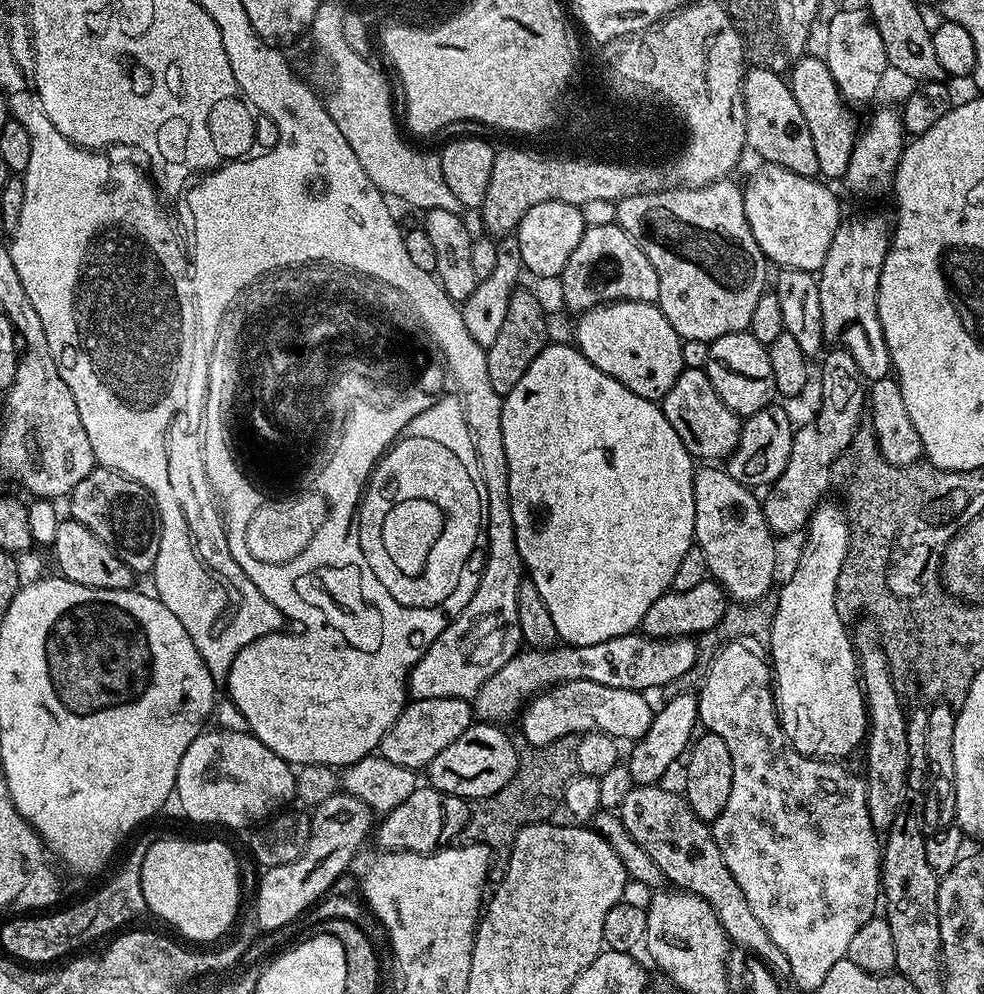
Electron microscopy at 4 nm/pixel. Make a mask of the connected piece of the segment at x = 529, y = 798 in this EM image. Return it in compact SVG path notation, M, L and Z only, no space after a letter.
M555 740L541 748L529 747L519 753L520 765L514 778L492 796L470 804L466 832L473 841L493 850L507 849L526 826L543 824L552 811L561 807L567 784L577 775L576 740Z

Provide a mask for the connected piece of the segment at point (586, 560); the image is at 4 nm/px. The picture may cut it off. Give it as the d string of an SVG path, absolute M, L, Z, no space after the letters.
M555 342L545 344L544 349L538 354L538 358L534 358L534 362L530 362L530 367L526 369L526 374L522 374L521 380L518 381L518 386L514 386L514 390L510 390L508 395L503 397L502 414L500 415L502 418L502 446L506 450L506 466L508 467L508 505L510 506L514 538L518 546L518 554L520 555L523 571L530 574L530 579L534 582L534 586L538 586L538 594L542 594L542 602L546 602L546 610L550 610L550 618L554 618L557 637L568 646L573 644L594 646L594 642L606 642L610 638L618 638L619 636L635 633L644 623L646 610L650 610L650 606L654 606L654 602L658 602L658 598L662 598L664 593L671 589L674 582L674 574L678 570L680 563L682 563L682 558L686 558L686 550L694 547L696 538L696 531L694 530L694 457L688 453L686 446L682 446L682 438L678 438L678 434L674 434L674 426L670 426L663 407L657 401L642 398L638 394L634 394L634 390L626 390L626 386L622 386L622 382L610 378L610 374L602 374L602 370L598 370L598 366L590 363L580 353L579 348L571 343L568 344L555 344Z

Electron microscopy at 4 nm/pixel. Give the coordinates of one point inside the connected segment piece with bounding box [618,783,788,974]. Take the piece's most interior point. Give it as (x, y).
(661, 821)

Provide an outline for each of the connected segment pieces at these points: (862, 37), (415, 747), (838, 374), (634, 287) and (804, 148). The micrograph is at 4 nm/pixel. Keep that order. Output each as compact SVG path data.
M844 6L826 23L826 27L826 48L822 59L830 66L830 74L841 96L849 105L864 104L874 99L884 80L884 72L887 73L889 67L886 46L882 46L882 34L878 34L878 26L874 26L872 15L863 7Z
M462 698L409 699L408 703L404 705L402 714L398 714L394 726L390 726L390 730L386 730L378 752L379 755L385 756L390 762L394 762L394 766L424 770L427 769L430 762L434 762L434 758L438 758L438 754L442 754L442 750L446 750L446 746L450 746L450 742L454 742L454 738L461 736L473 723L474 708L468 700Z
M832 346L823 353L820 364L820 409L816 412L812 424L804 424L795 429L792 434L792 449L790 450L790 462L786 462L786 470L767 489L768 497L763 497L762 507L764 517L773 533L781 537L788 536L791 532L799 533L807 529L812 513L820 507L824 496L832 484L832 463L851 444L854 434L858 431L866 416L866 379L860 373L858 364L844 348Z
M619 224L610 226L587 226L574 254L570 254L570 262L566 262L564 273L559 276L560 292L564 295L564 304L572 314L589 312L600 304L613 304L616 300L637 300L651 304L658 301L658 274L654 274L654 266L650 266L650 258L642 254L640 247L622 230Z
M752 66L745 71L740 89L746 110L747 147L761 161L777 164L794 174L819 177L820 167L818 154L814 154L814 141L810 138L810 130L806 126L806 118L802 118L798 102L794 102L787 79L773 68Z

